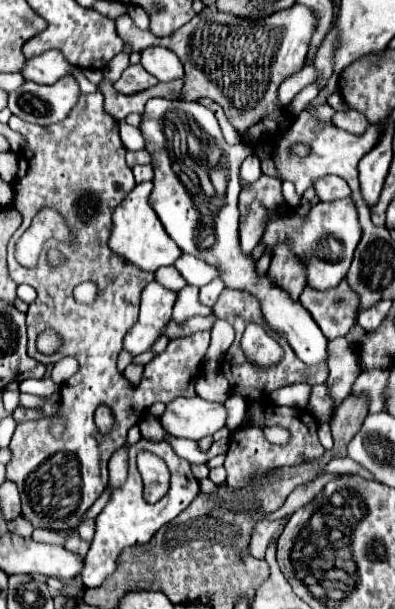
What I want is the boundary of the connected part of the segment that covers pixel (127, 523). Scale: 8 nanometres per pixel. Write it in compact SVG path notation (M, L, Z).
M161 441L161 443L151 445L149 451L161 453L161 459L167 463L167 467L171 467L171 487L169 487L167 495L161 501L157 501L155 505L149 505L143 499L143 481L141 481L141 475L137 471L137 465L135 465L135 457L137 457L139 451L145 451L145 449L131 447L131 451L129 451L129 477L127 477L127 481L119 489L115 489L111 493L109 503L97 515L95 537L93 537L91 549L89 549L87 557L85 557L87 559L85 561L85 569L81 573L85 587L99 587L117 569L117 559L119 559L119 555L121 555L121 551L125 547L133 547L133 545L147 543L155 535L155 531L159 527L163 527L165 523L169 523L171 519L175 519L195 499L195 495L199 493L199 481L193 477L189 461L181 459L171 449L169 443Z

